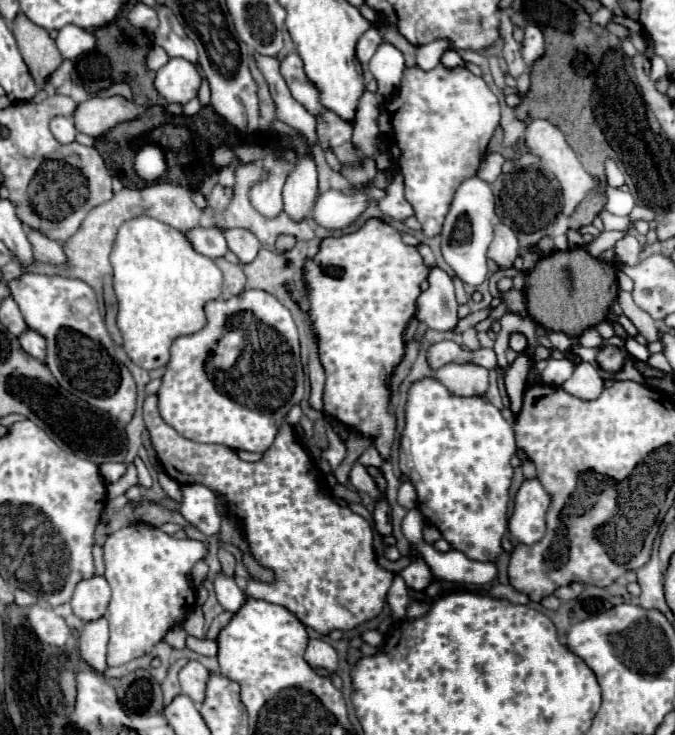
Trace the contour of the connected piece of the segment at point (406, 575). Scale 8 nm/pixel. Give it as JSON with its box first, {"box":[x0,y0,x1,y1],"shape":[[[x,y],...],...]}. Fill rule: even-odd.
{"box":[399,558,433,590],"shape":[[[417,558],[417,560],[413,560],[405,570],[401,570],[399,572],[399,576],[405,580],[405,584],[407,584],[407,588],[411,588],[411,590],[425,590],[427,588],[427,584],[431,582],[431,578],[433,578],[433,574],[431,574],[431,570],[429,570],[429,566],[421,560],[421,558]]]}

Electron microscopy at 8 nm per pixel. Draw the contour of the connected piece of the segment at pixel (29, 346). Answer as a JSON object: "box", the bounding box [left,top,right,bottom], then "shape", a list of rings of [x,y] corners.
{"box":[19,330,47,360],"shape":[[[27,330],[23,336],[19,336],[19,342],[21,342],[21,346],[23,346],[23,350],[29,354],[29,356],[33,356],[33,358],[37,358],[37,360],[45,360],[45,354],[47,354],[47,350],[45,350],[45,338],[43,336],[39,336],[37,332],[33,332],[33,330]]]}

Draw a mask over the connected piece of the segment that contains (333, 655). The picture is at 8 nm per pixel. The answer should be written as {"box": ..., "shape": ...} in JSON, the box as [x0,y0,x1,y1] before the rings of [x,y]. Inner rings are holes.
{"box":[305,640,339,672],"shape":[[[309,640],[305,660],[313,668],[325,668],[329,672],[335,672],[337,664],[339,664],[337,652],[323,640]]]}

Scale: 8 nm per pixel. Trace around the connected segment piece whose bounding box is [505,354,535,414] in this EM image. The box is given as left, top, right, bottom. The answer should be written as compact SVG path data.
M521 354L517 363L513 363L506 370L505 390L507 390L507 396L509 396L509 400L511 400L511 410L513 410L513 414L517 414L517 412L521 410L523 390L525 390L527 384L528 371L534 364L535 363L531 363L529 356L523 356L523 354Z

